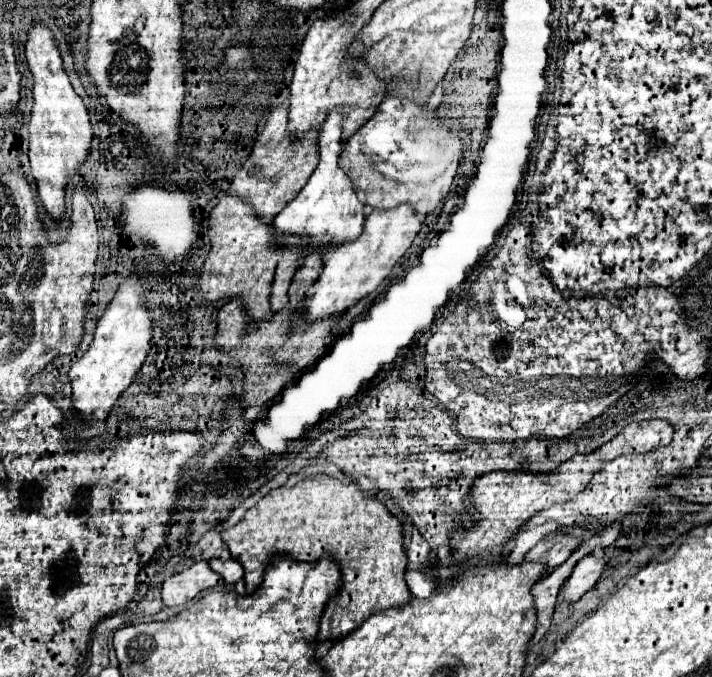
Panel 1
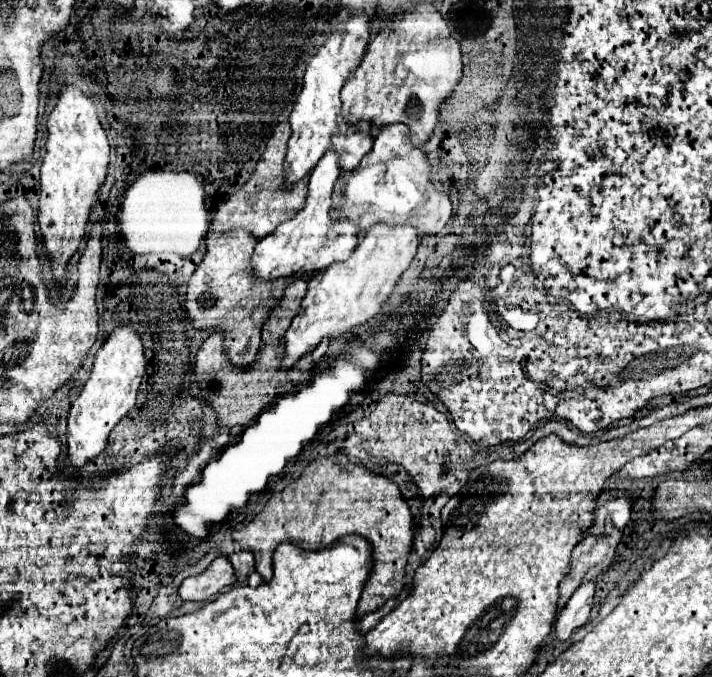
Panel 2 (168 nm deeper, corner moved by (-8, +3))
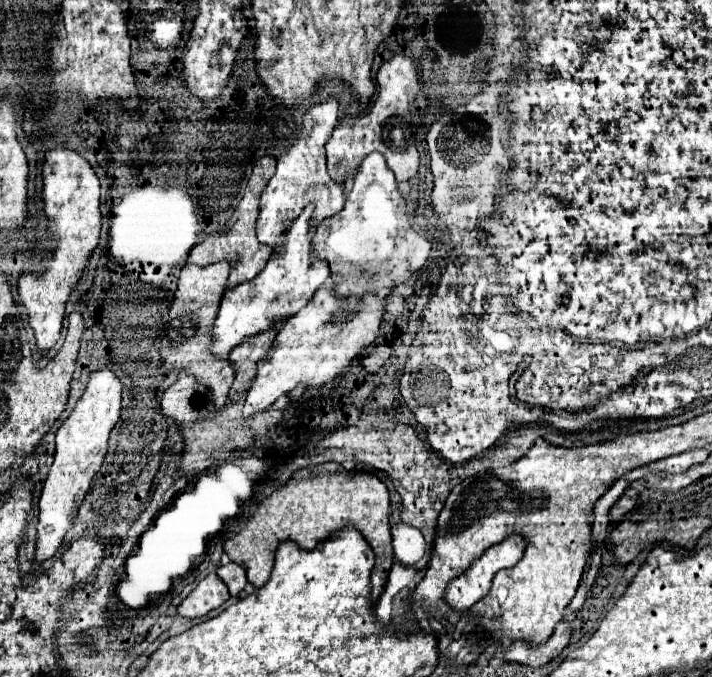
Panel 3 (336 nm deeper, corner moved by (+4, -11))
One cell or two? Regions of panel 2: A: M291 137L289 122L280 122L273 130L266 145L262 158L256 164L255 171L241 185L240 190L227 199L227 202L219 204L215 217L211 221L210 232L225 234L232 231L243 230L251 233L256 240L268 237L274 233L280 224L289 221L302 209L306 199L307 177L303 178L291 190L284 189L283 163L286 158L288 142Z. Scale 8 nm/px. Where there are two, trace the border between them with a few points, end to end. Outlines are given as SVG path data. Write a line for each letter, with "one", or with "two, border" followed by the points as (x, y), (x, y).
A: one

